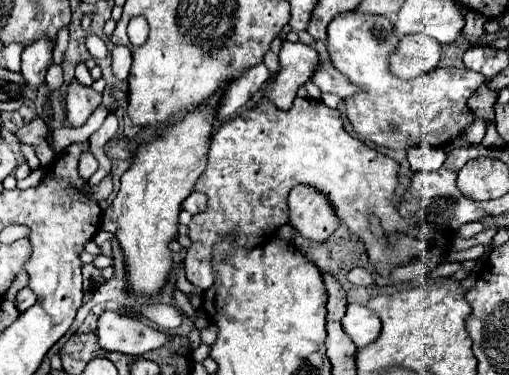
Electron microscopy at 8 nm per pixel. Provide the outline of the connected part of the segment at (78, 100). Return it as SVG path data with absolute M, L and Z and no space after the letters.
M72 82L68 86L68 122L70 126L78 128L78 126L84 126L86 120L90 118L90 114L100 106L102 102L102 94L96 94L92 88L86 88L78 82Z

